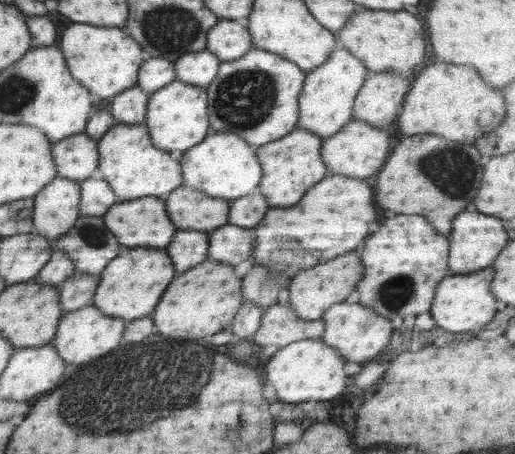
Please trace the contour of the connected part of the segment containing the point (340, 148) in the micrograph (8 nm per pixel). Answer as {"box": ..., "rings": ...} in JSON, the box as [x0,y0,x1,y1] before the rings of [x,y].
{"box":[322,120,390,181],"rings":[[[350,120],[338,133],[327,138],[322,143],[322,163],[329,169],[328,174],[340,174],[346,177],[355,177],[367,181],[378,169],[384,166],[390,151],[390,137],[386,129],[376,129],[365,121]]]}

